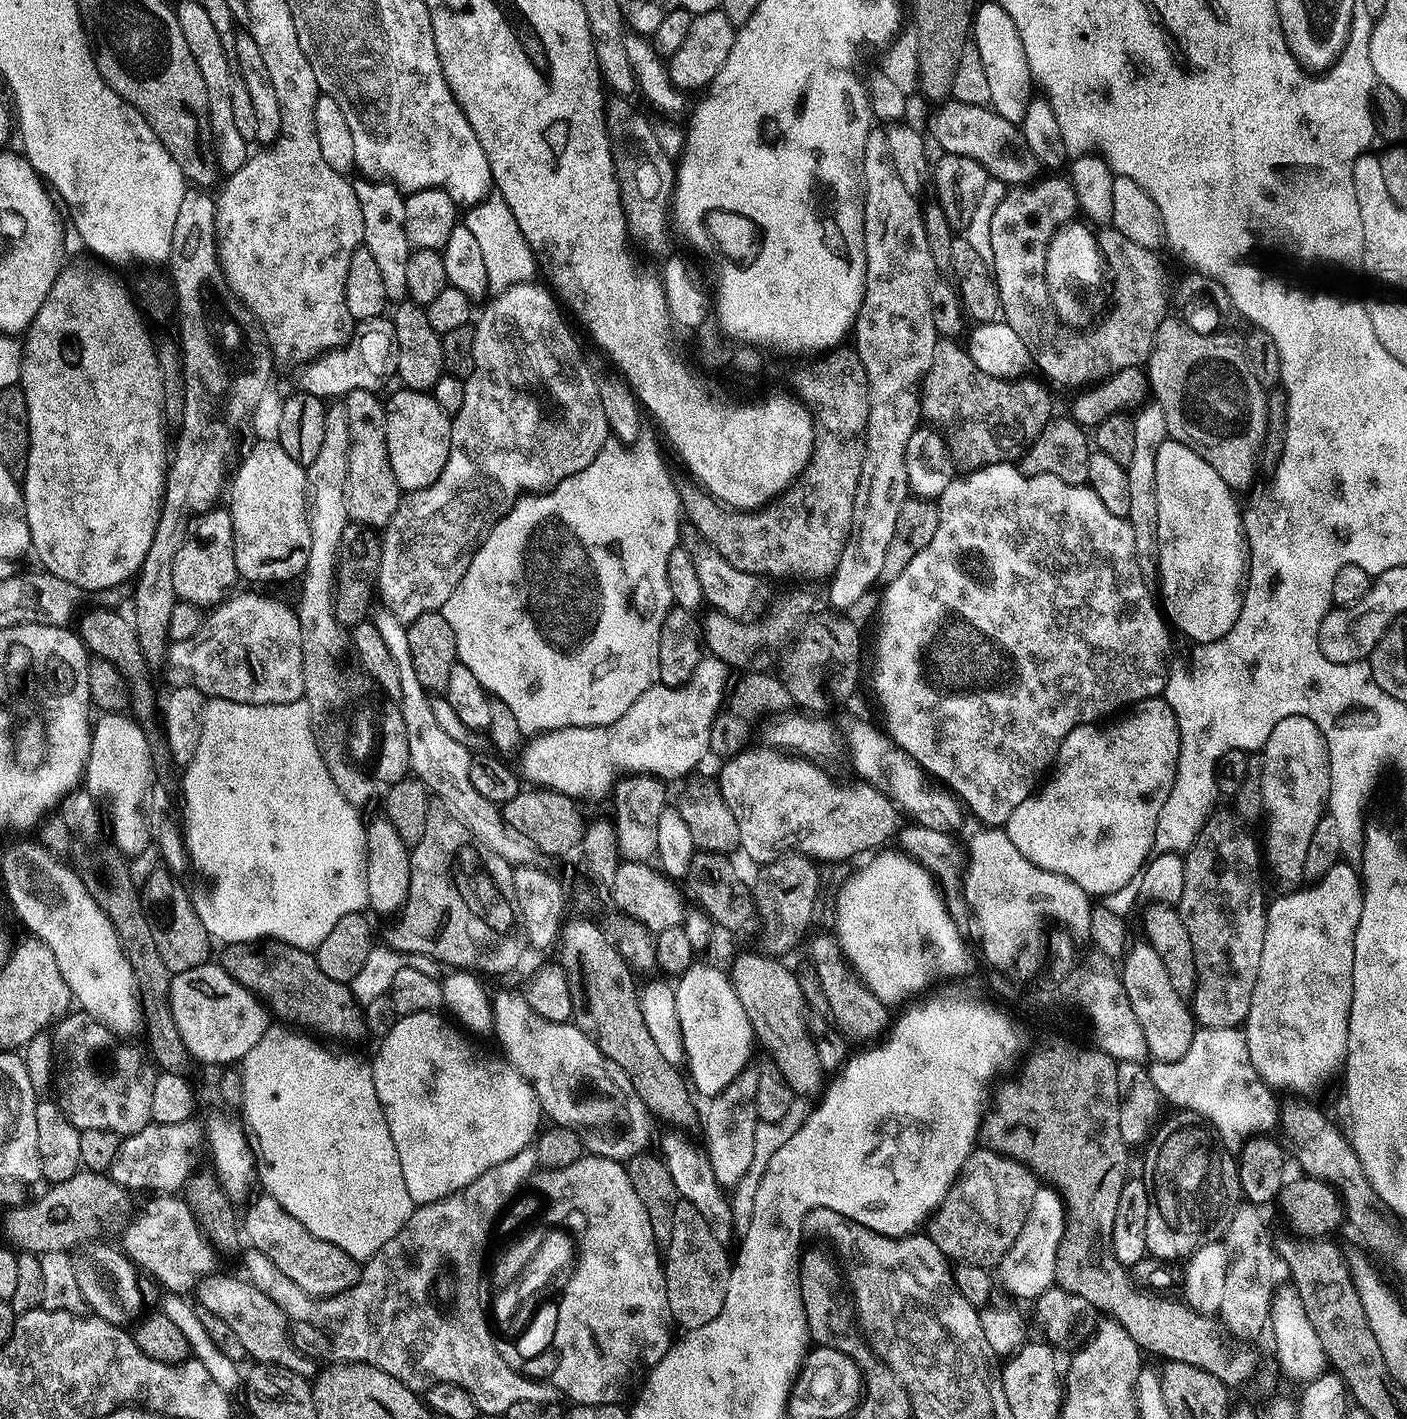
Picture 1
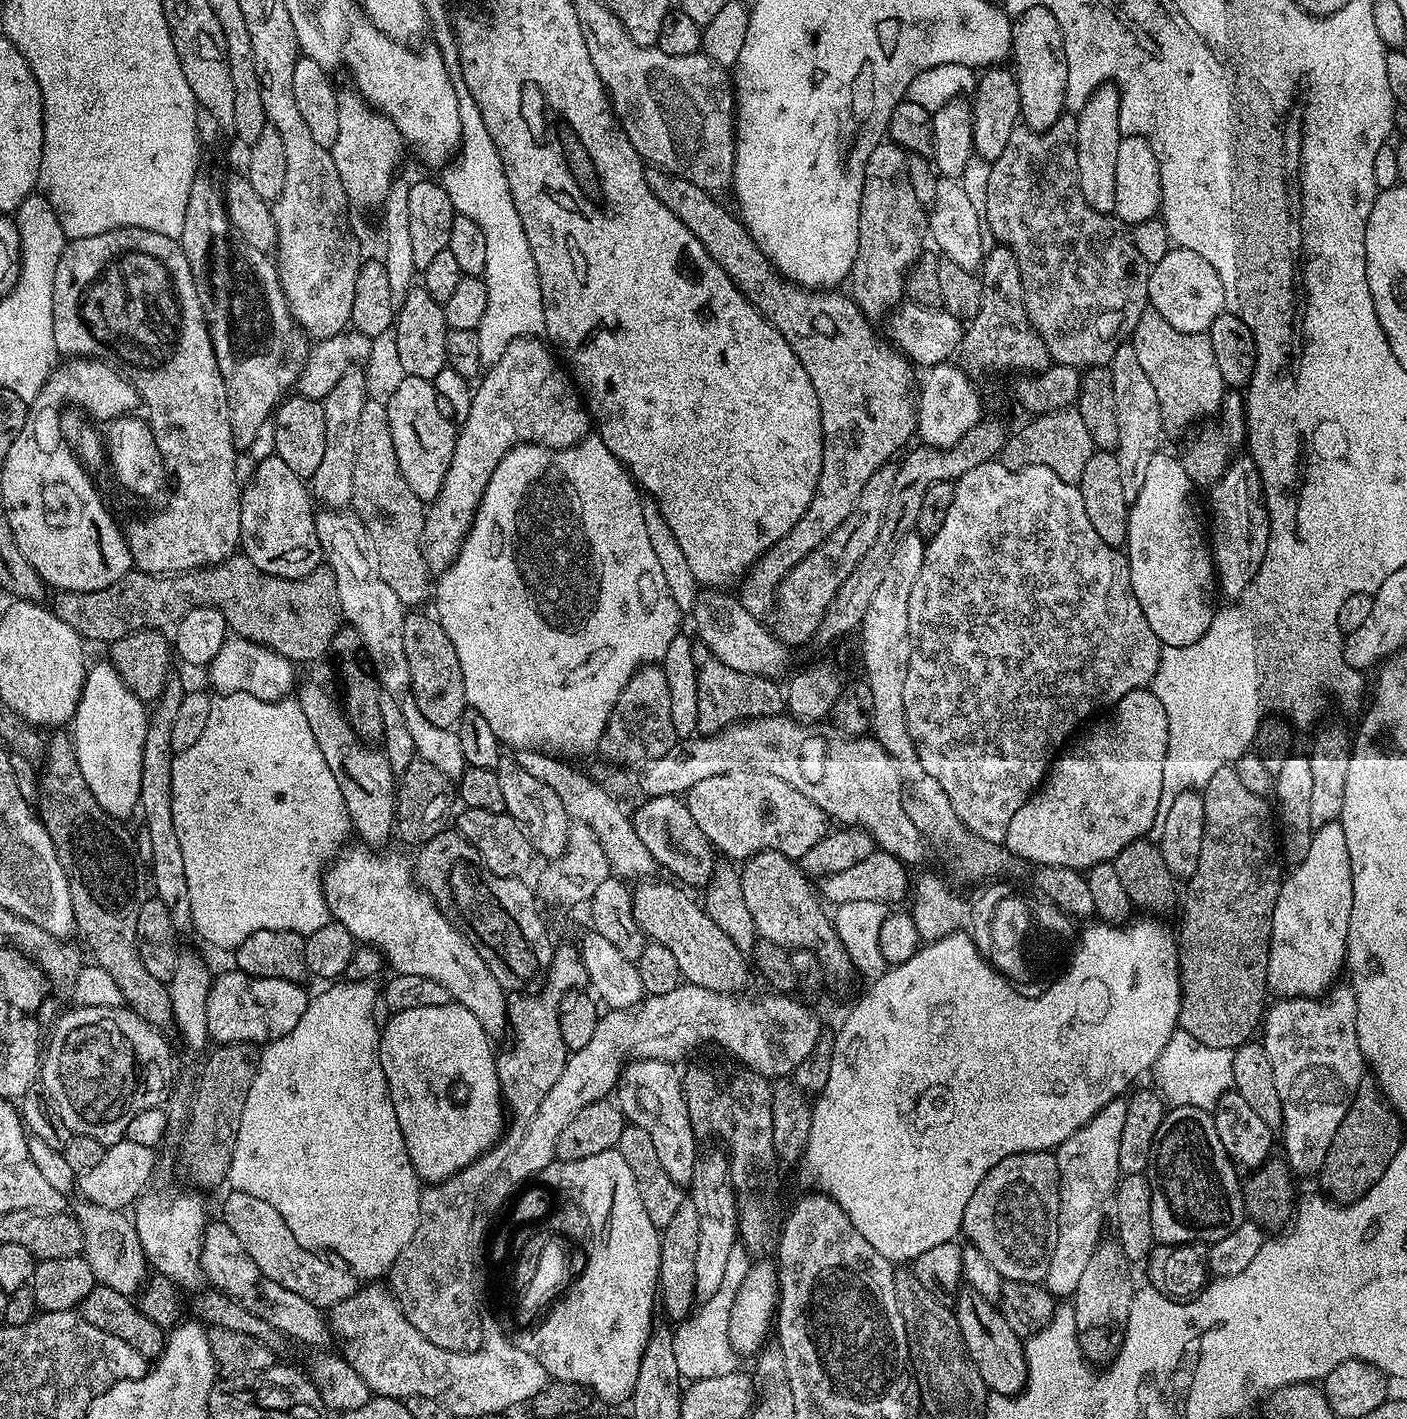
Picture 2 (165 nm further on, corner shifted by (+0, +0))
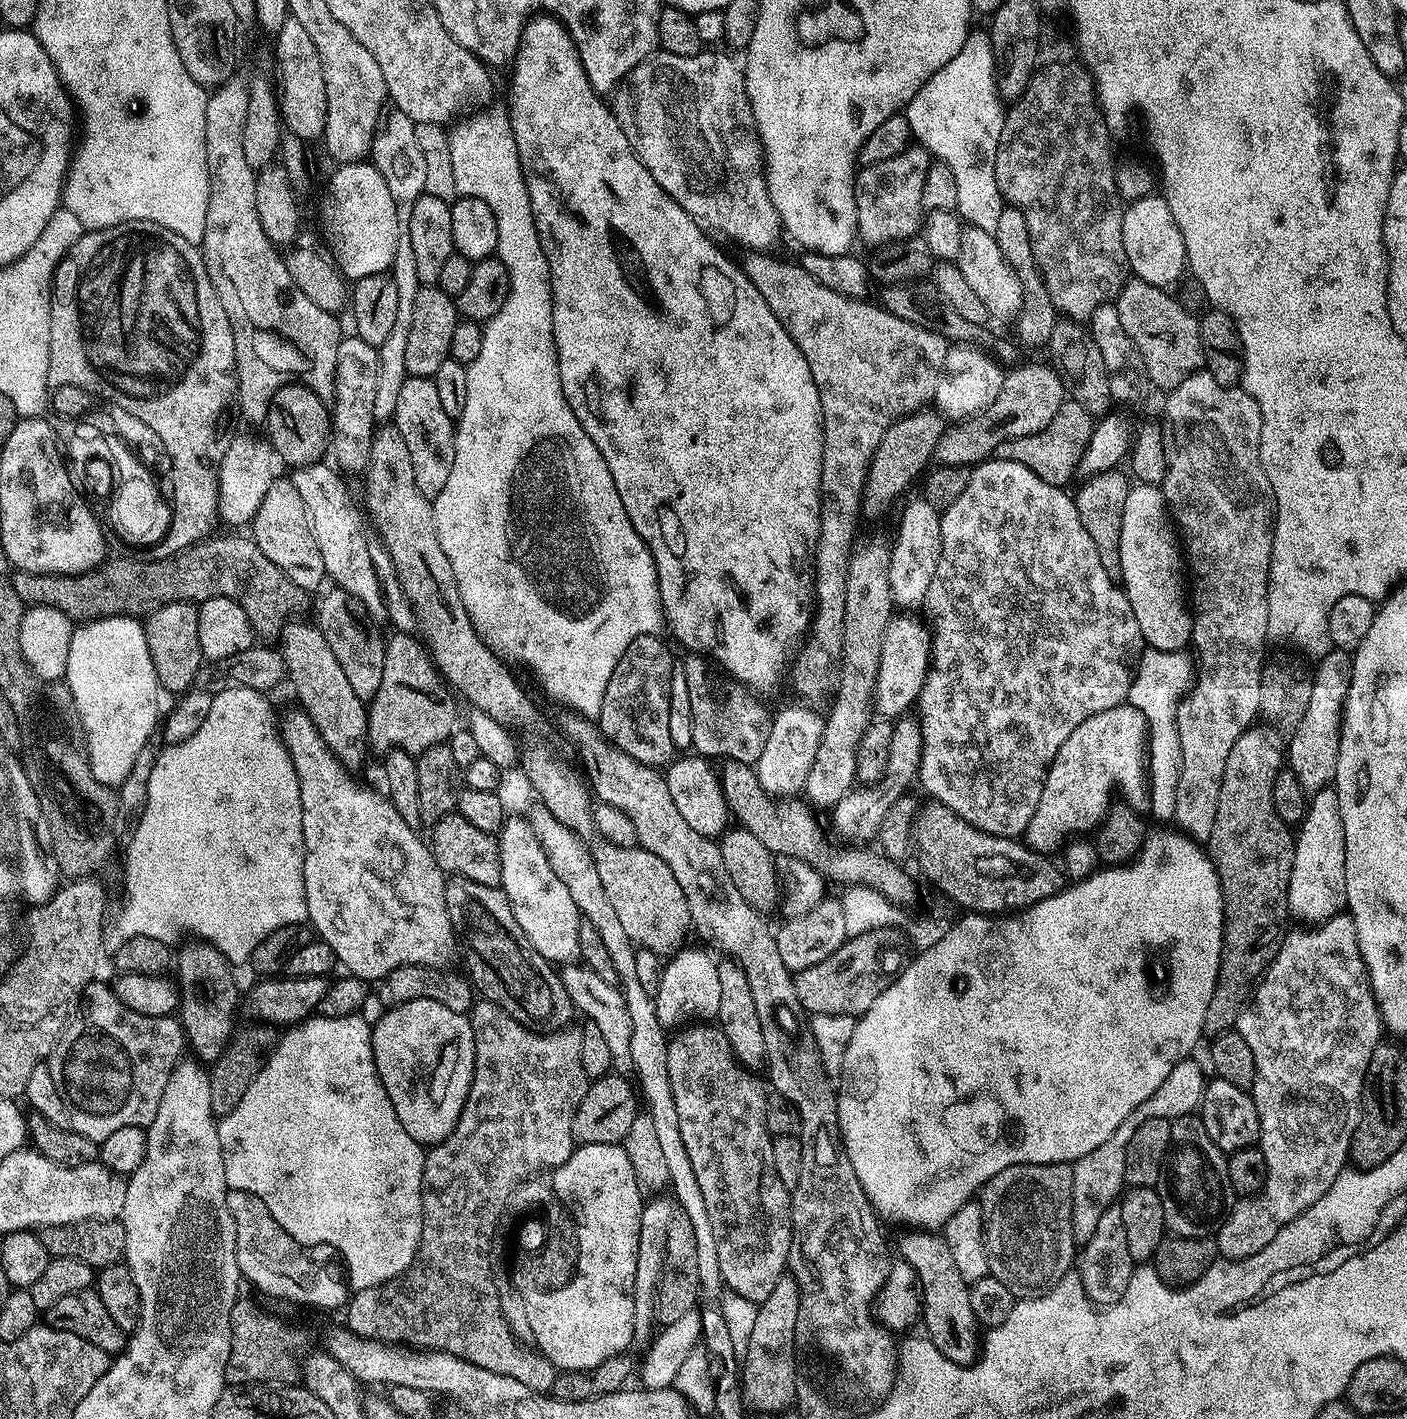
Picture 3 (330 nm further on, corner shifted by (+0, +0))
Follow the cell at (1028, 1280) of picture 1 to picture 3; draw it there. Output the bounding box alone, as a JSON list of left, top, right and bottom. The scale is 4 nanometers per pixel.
[1072,1058,1206,1242]

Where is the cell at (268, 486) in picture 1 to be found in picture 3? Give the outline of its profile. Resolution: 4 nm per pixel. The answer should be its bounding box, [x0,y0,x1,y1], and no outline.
[250,478,325,590]

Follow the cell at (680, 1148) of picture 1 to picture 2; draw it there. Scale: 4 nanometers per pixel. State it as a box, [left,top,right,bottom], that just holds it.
[614,1058,698,1186]

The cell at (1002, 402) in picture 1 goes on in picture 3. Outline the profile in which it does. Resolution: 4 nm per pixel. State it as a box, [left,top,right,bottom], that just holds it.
[994,206,1058,349]

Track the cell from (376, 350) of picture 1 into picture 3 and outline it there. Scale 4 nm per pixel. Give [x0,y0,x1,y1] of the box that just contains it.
[218,434,280,526]

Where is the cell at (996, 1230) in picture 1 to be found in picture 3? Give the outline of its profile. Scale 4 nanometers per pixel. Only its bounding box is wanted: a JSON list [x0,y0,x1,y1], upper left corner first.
[978,1164,1078,1298]

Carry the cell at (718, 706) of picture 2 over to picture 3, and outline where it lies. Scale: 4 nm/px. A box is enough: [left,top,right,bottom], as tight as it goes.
[682,654,770,766]

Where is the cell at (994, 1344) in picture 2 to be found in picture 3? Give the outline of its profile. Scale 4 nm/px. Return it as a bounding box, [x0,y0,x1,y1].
[900,1230,976,1350]

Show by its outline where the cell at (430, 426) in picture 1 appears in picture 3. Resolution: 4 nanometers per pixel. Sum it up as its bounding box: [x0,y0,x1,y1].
[394,376,456,498]

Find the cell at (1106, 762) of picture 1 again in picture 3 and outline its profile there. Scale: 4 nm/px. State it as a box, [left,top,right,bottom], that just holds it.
[1023,702,1148,854]

